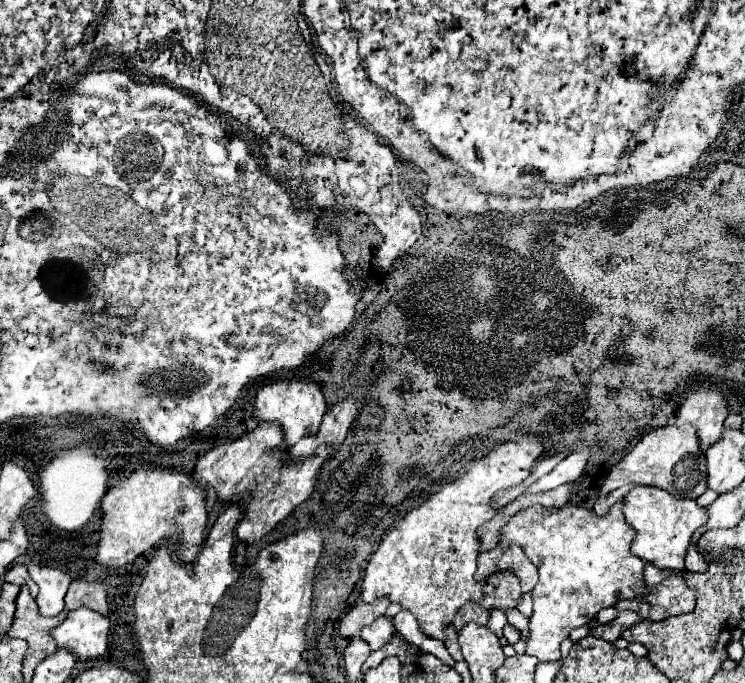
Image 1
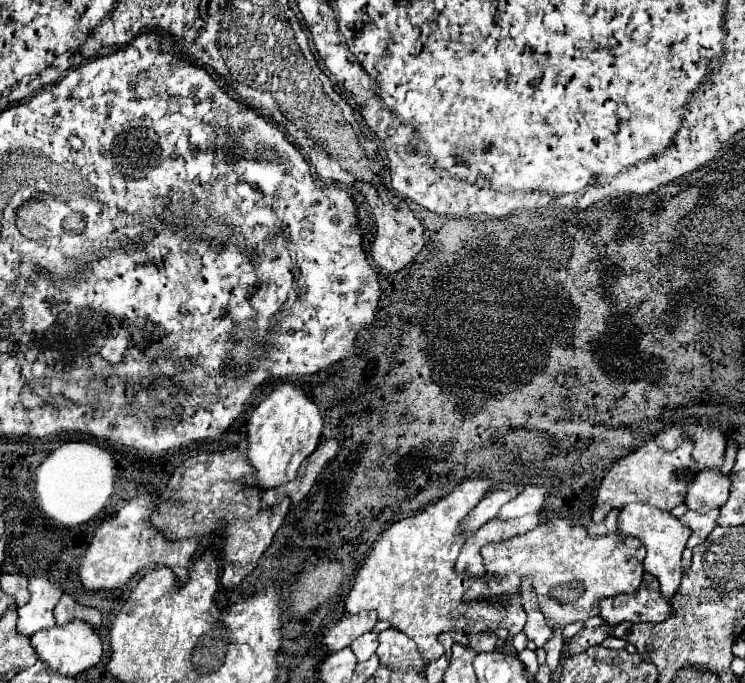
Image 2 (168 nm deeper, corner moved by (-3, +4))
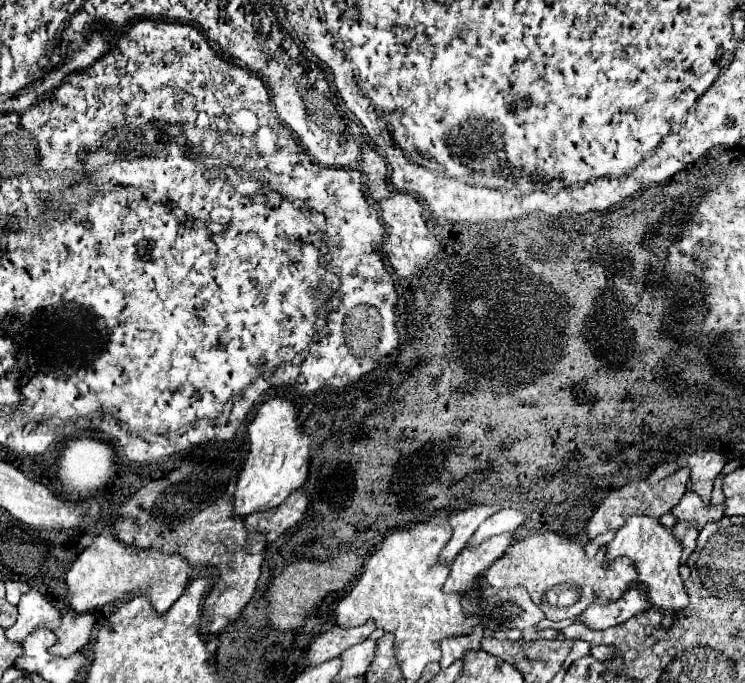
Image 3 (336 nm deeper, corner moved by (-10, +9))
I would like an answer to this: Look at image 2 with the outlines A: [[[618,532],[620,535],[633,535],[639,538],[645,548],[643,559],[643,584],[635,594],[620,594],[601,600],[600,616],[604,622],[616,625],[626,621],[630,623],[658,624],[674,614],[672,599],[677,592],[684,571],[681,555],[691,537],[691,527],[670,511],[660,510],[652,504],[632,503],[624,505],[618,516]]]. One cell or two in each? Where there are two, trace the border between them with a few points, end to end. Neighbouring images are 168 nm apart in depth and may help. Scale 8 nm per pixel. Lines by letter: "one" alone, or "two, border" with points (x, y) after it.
A: two, border (644, 573), (651, 573), (656, 578), (660, 592), (671, 601)

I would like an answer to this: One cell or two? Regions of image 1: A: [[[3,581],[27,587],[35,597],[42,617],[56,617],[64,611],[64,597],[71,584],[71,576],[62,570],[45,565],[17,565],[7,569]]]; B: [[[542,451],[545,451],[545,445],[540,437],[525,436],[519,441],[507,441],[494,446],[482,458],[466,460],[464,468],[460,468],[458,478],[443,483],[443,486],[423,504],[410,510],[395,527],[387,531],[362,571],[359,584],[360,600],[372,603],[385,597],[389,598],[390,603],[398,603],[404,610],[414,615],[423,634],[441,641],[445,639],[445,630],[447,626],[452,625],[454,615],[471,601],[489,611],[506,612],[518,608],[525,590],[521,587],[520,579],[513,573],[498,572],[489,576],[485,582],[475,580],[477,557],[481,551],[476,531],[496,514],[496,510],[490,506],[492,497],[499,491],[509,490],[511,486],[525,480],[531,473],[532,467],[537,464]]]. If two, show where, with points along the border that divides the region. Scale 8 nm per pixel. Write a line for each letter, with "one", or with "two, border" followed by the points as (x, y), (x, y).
A: two, border (27, 567), (26, 570), (29, 577), (37, 586), (35, 597)
B: one

